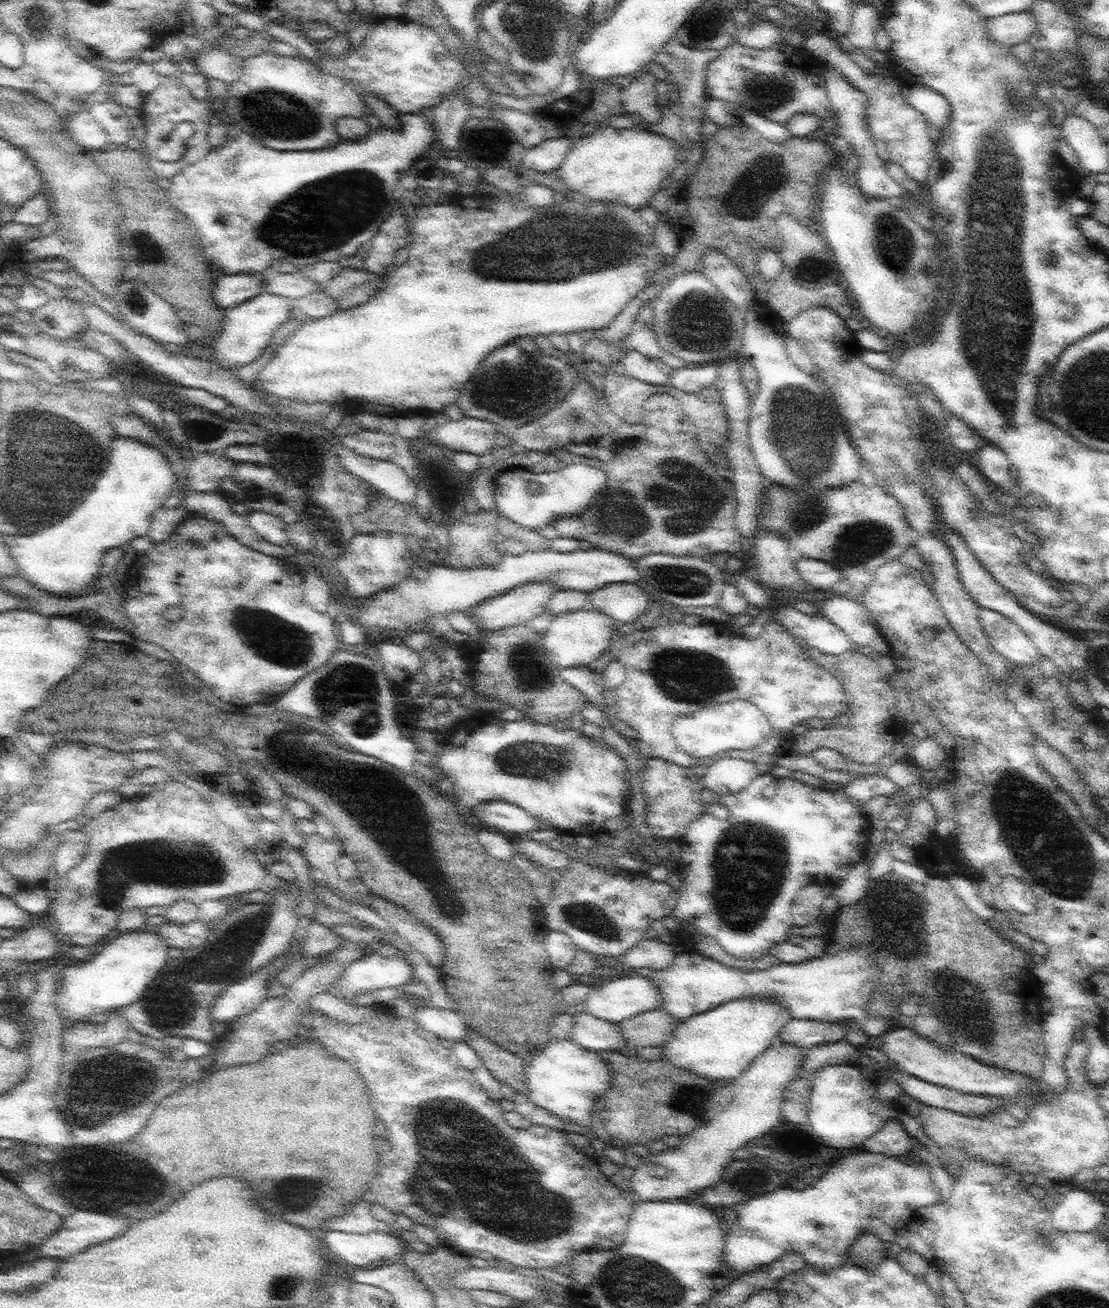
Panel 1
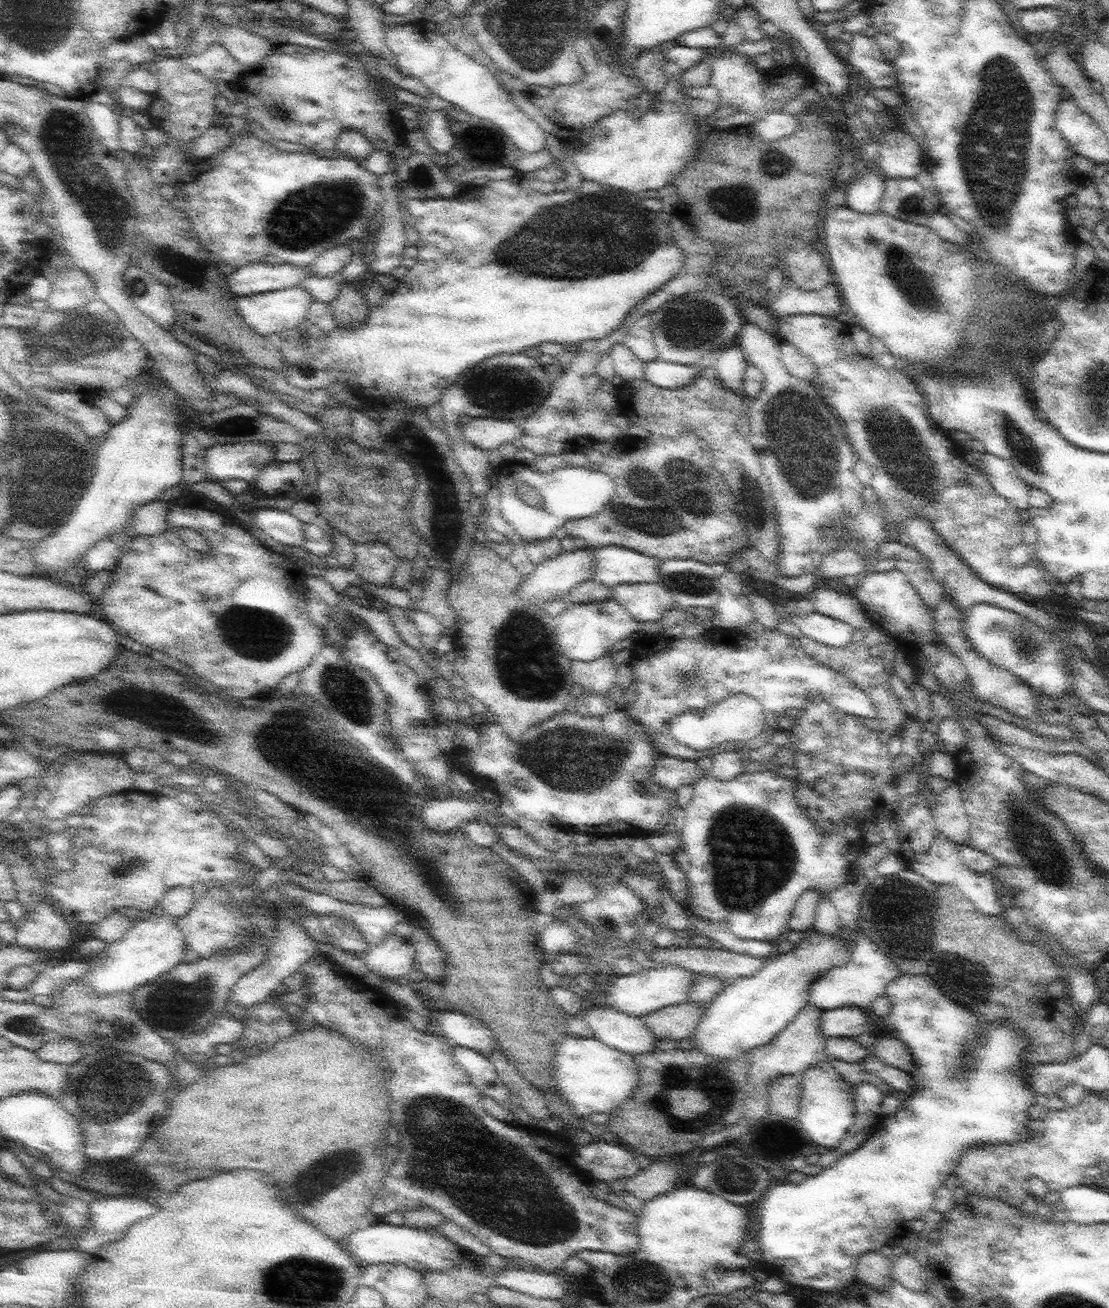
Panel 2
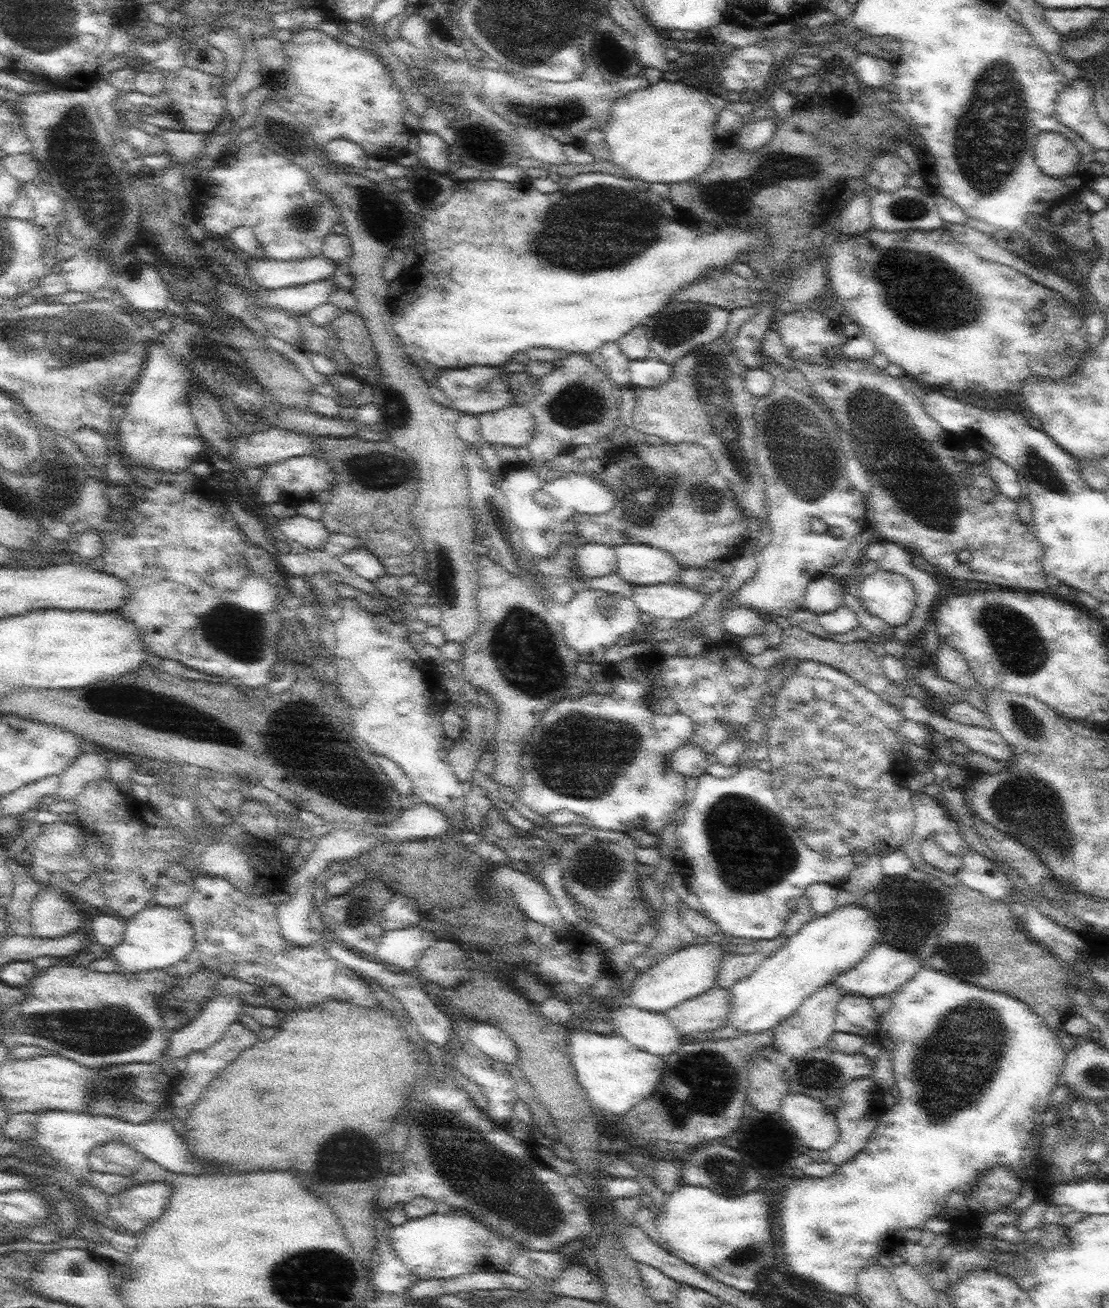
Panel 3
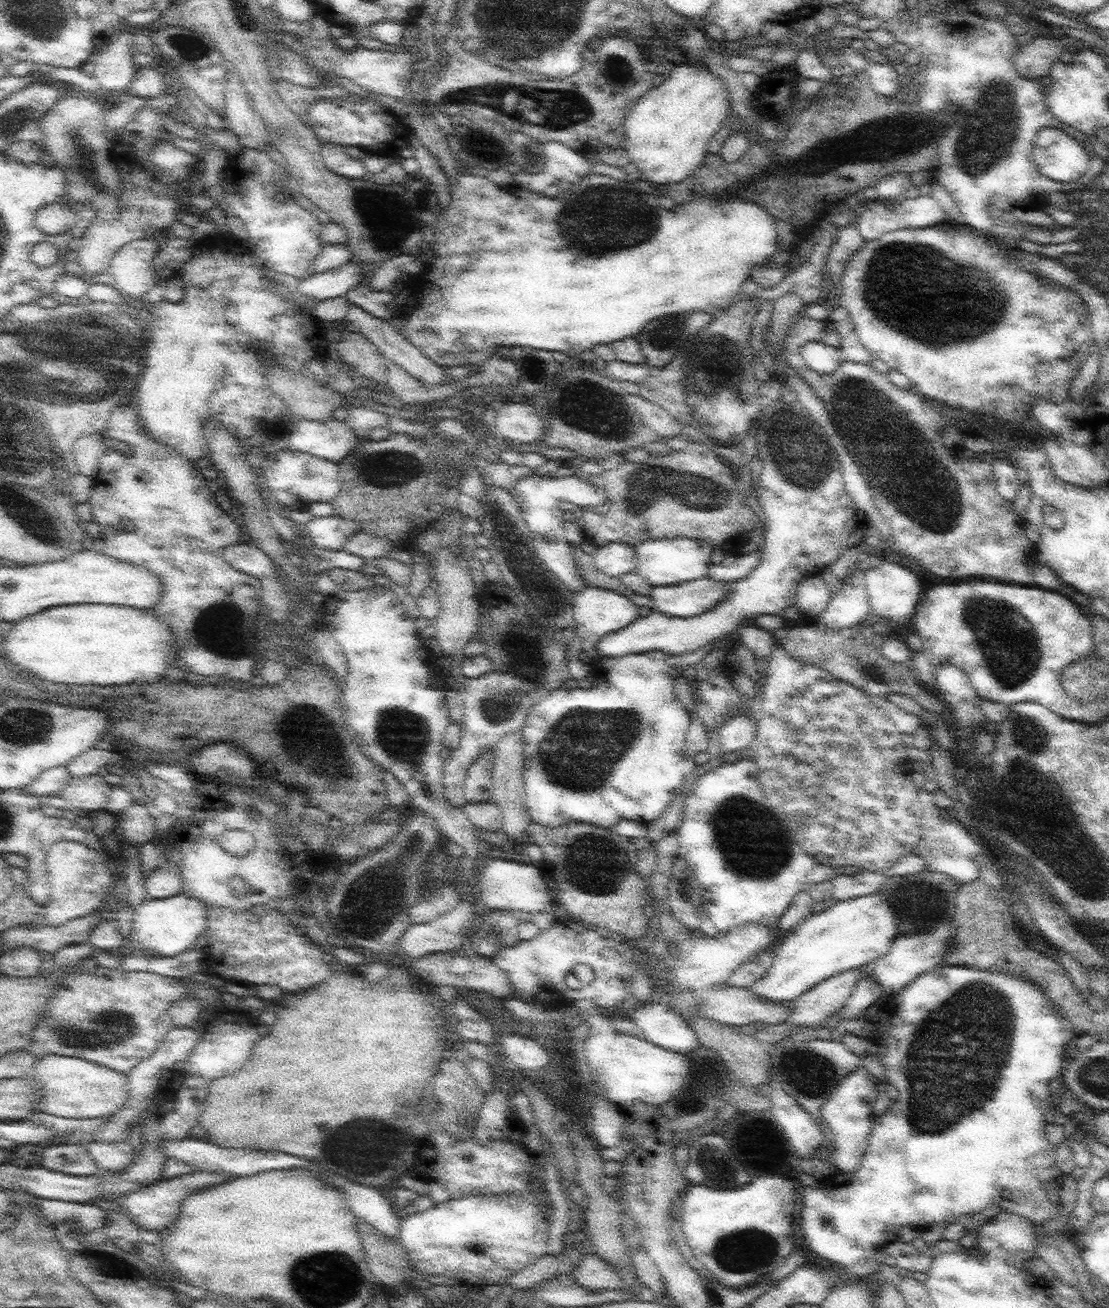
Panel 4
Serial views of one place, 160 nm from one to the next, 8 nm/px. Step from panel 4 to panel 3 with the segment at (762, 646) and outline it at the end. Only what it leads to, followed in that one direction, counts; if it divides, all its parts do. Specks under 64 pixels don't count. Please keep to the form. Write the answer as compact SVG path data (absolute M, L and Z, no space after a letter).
M736 607L724 616L723 628L737 638L746 636L764 636L765 617L750 609L750 607Z

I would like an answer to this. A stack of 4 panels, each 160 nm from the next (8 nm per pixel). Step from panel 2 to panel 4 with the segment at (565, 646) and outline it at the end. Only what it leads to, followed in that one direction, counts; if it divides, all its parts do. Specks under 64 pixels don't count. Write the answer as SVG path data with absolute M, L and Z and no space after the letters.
M586 586L584 590L576 594L574 597L574 630L578 626L578 636L582 638L582 648L584 652L588 652L588 656L594 660L598 658L598 642L602 642L602 637L607 634L616 633L626 626L630 626L640 618L639 607L628 599L625 595L617 591L605 590Z

